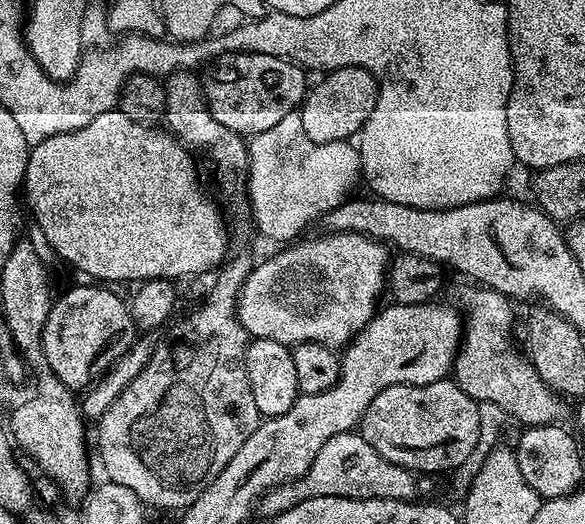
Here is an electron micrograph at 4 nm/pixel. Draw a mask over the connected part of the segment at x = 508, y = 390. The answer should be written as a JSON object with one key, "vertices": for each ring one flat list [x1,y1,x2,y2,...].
{"vertices":[[472,285,469,291,461,293,460,303,466,312,466,322,460,354,456,356,455,383,477,403,493,402,501,406,509,417,524,427,541,427,563,420,560,418,564,415,565,400,546,385,531,361,516,352,516,343,512,340,513,300,497,291]]}

